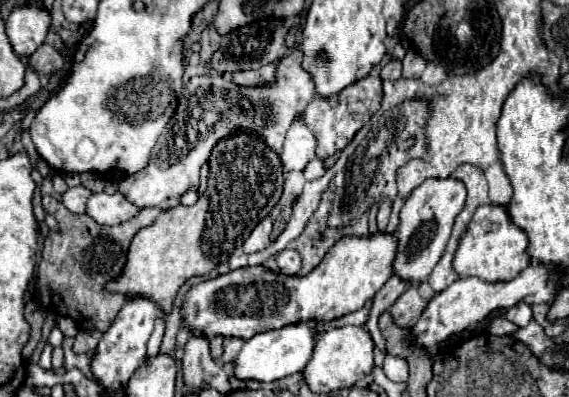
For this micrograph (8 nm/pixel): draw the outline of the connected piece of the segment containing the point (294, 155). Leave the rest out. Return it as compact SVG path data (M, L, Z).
M300 117L292 123L292 127L286 133L284 149L280 153L282 169L284 173L302 171L314 157L316 157L316 137L310 133L310 129Z

